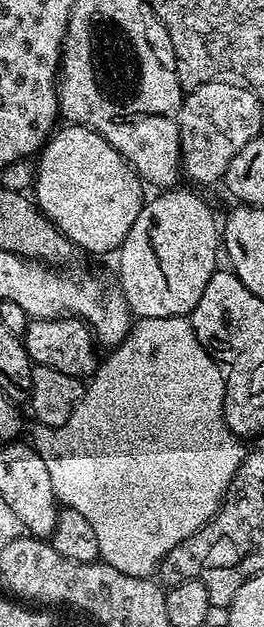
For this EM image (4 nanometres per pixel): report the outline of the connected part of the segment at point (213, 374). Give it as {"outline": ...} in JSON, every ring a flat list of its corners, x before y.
{"outline":[[189,317,181,318,138,318,131,325,130,335,120,345,113,347,105,355,98,371,89,379,82,398,76,404,72,416,63,426,35,425,32,445,38,451,40,460,48,468,48,477,52,479,52,492,63,507,80,512,92,529,96,532,96,540,100,543,100,558,106,565,124,572,128,576,150,578,161,567,166,554,180,544,188,536,192,536,204,523,209,522,218,512,226,489,230,487,232,476,236,476,236,468,240,468,242,459,248,450,243,439,237,438,228,428,224,420,224,396,226,395,226,379,222,376,222,367,210,357,209,352,196,340,196,332,192,328]]}

